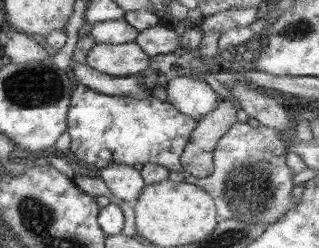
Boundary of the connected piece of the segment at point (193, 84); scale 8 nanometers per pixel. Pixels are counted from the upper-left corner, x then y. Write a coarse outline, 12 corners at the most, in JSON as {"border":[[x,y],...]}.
{"border":[[175,77],[167,101],[199,121],[219,106],[211,80]]}

